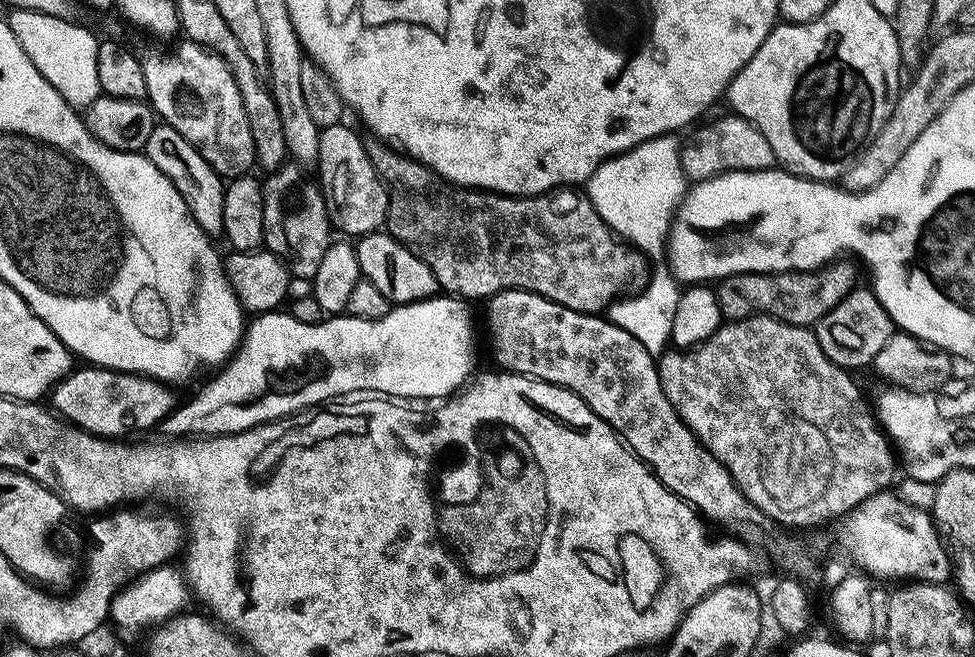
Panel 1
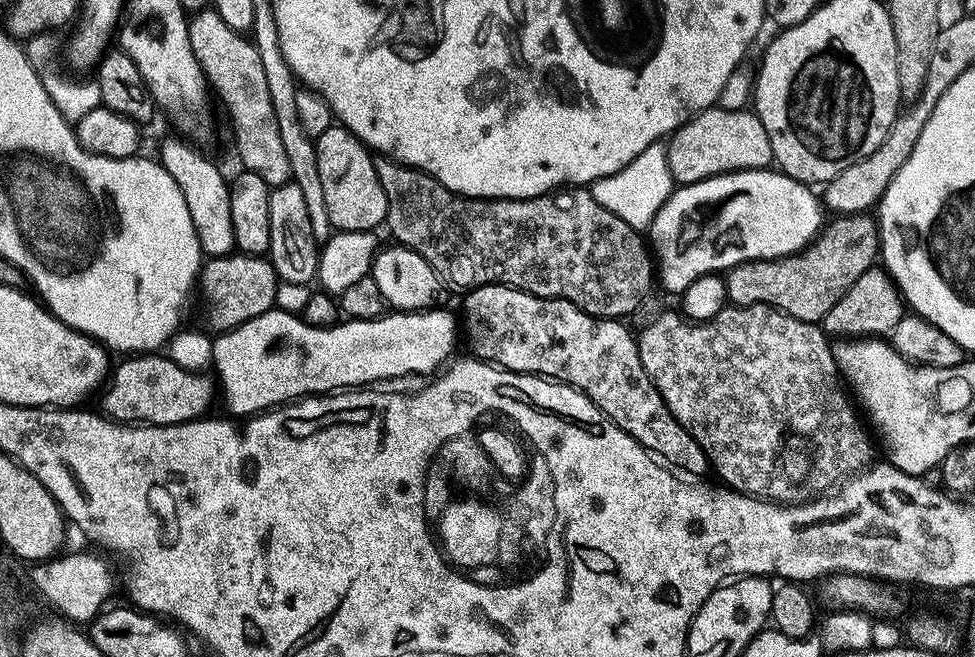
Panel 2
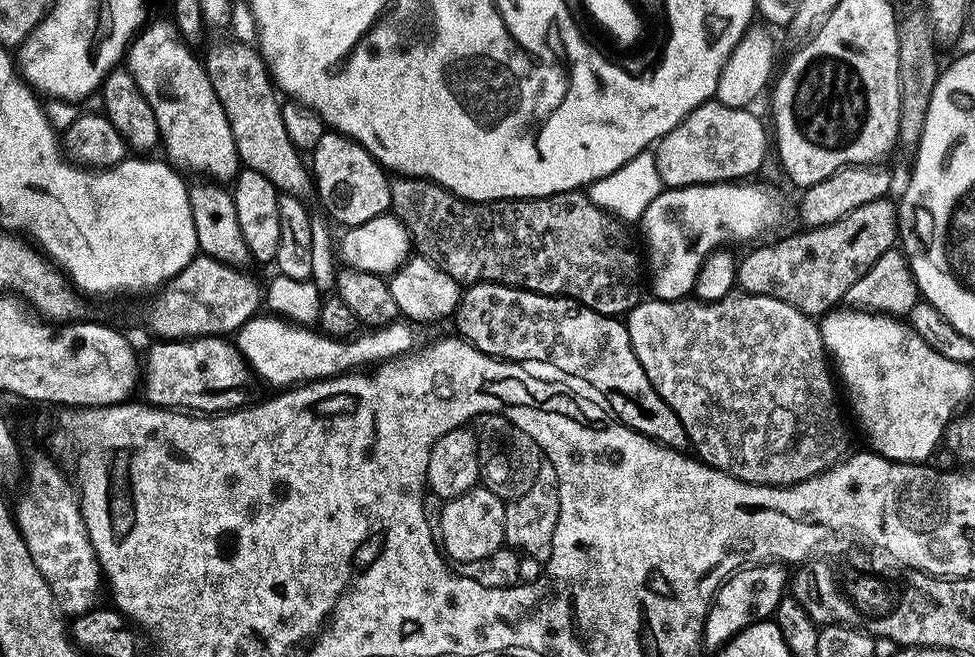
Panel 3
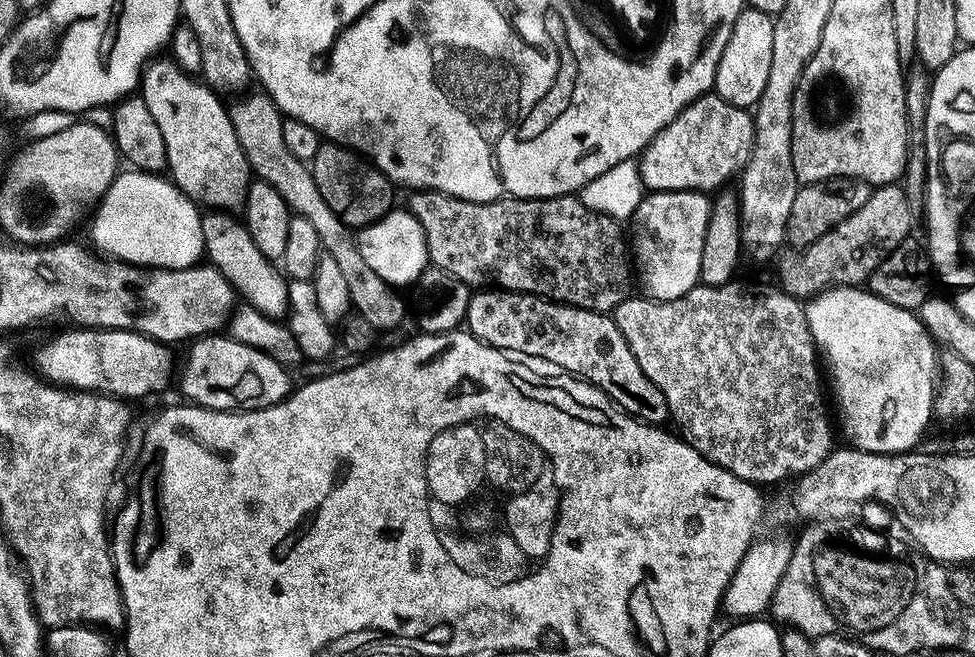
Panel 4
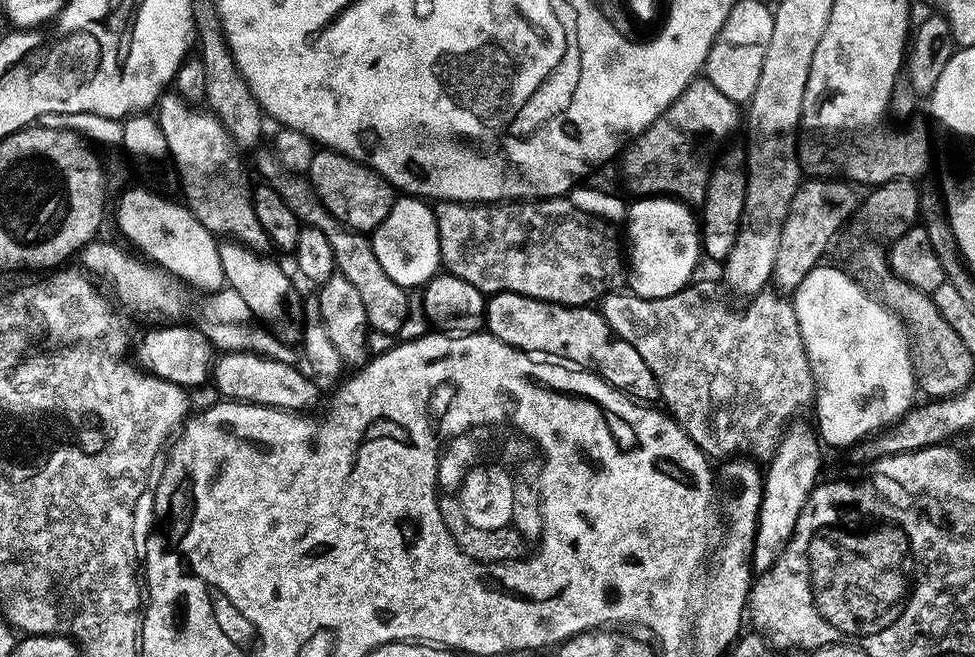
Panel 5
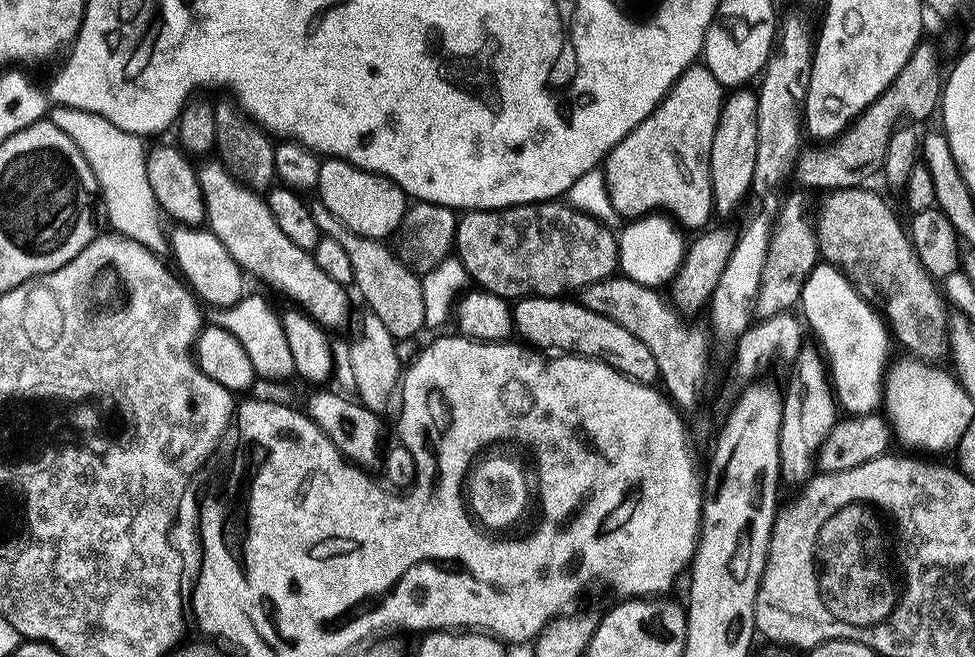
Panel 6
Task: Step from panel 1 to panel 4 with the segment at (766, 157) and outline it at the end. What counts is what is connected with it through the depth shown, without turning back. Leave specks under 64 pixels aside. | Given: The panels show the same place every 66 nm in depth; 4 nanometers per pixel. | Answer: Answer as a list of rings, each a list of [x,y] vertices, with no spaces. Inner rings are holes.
[[[717,94],[703,96],[666,126],[639,157],[640,176],[649,193],[698,192],[716,194],[747,168],[756,137],[756,122],[747,108],[726,102]]]

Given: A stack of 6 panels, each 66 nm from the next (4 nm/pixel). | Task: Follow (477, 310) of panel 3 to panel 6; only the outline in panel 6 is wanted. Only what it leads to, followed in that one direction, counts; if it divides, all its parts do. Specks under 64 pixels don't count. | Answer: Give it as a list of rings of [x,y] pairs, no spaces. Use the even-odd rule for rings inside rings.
[[[552,298],[525,299],[523,303],[521,303],[524,305],[520,308],[520,318],[518,316],[518,336],[521,336],[519,339],[523,341],[525,345],[531,346],[536,350],[549,348],[550,351],[556,352],[552,354],[571,354],[581,358],[598,360],[601,364],[609,364],[614,371],[620,373],[622,376],[628,377],[629,380],[636,381],[638,384],[652,386],[660,380],[660,371],[654,362],[652,352],[646,350],[646,346],[642,346],[642,342],[638,342],[638,338],[634,338],[628,330],[622,326],[618,326],[618,322],[614,322],[608,316],[591,312],[589,308],[584,307],[583,303],[564,303],[568,302],[557,302]]]

